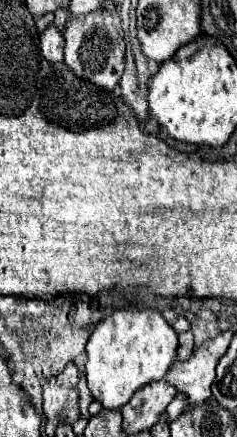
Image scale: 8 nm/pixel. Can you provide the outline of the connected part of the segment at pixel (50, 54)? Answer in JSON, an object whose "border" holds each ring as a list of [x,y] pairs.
{"border":[[[50,24],[40,34],[40,48],[42,48],[42,54],[48,62],[62,62],[64,60],[64,36],[54,24]]]}

